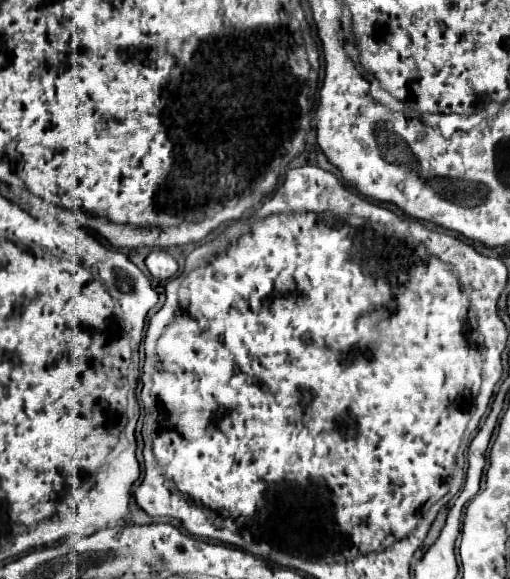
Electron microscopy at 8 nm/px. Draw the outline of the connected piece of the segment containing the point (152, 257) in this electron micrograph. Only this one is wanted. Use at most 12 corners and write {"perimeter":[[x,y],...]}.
{"perimeter":[[152,249],[146,267],[154,279],[170,279],[176,259],[164,249]]}

